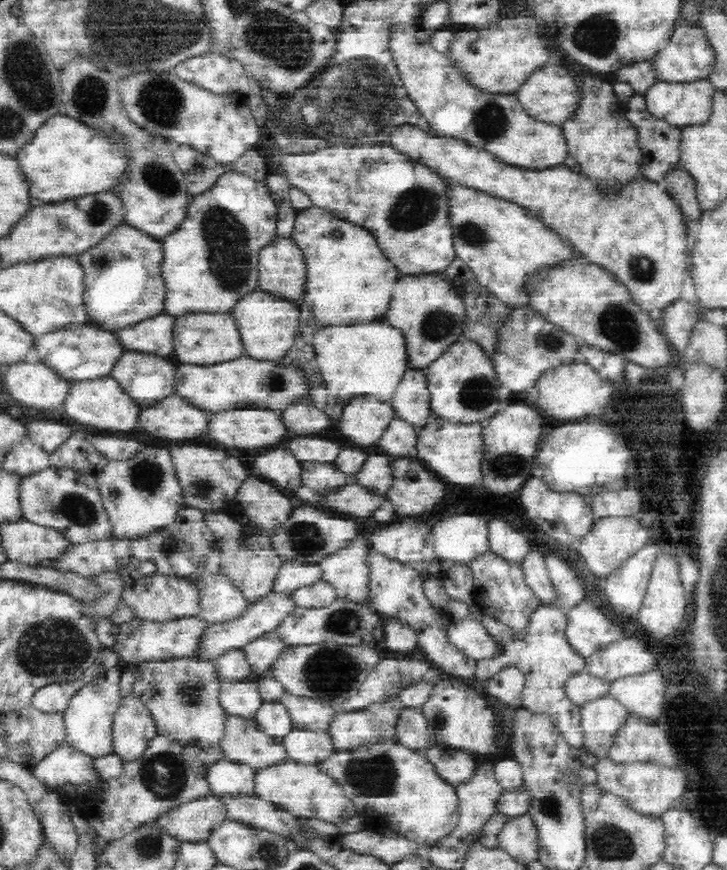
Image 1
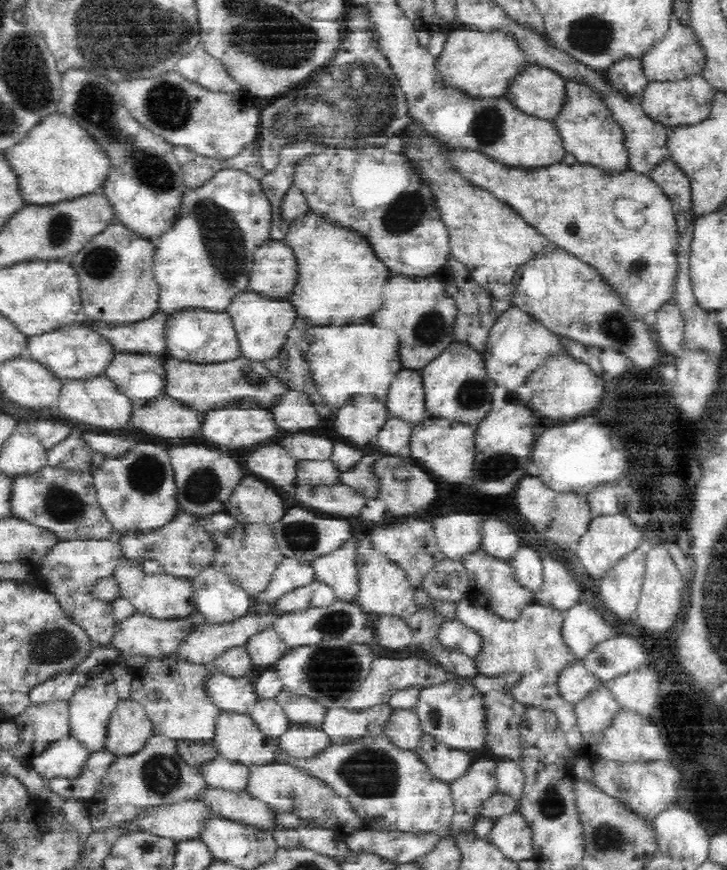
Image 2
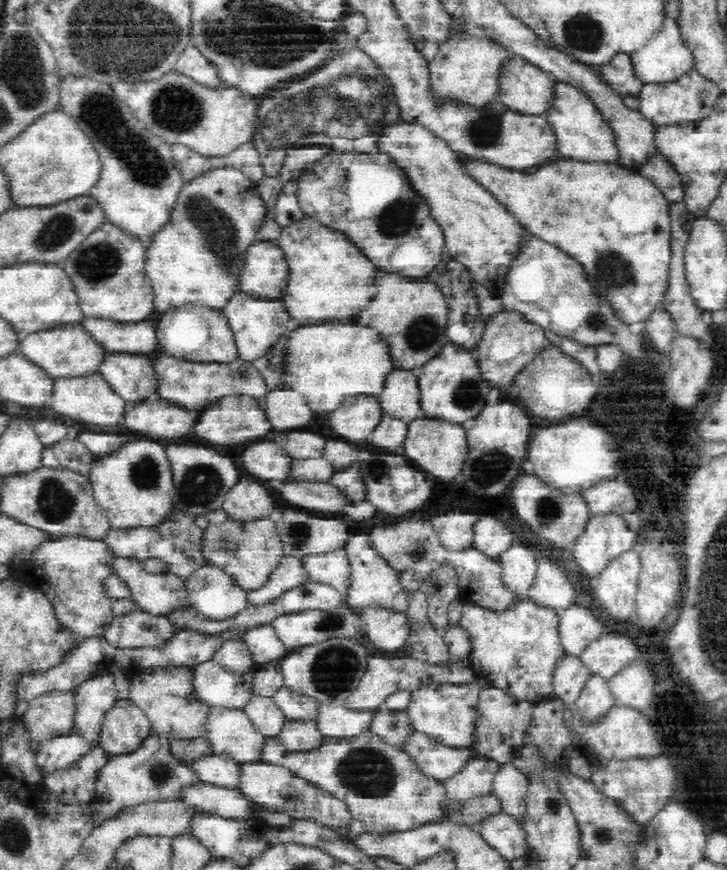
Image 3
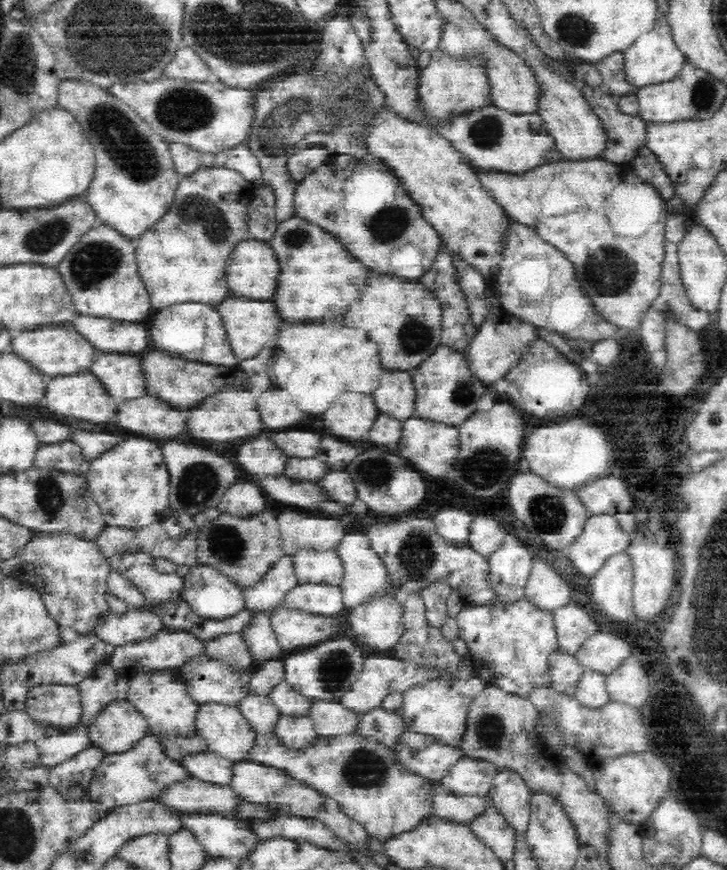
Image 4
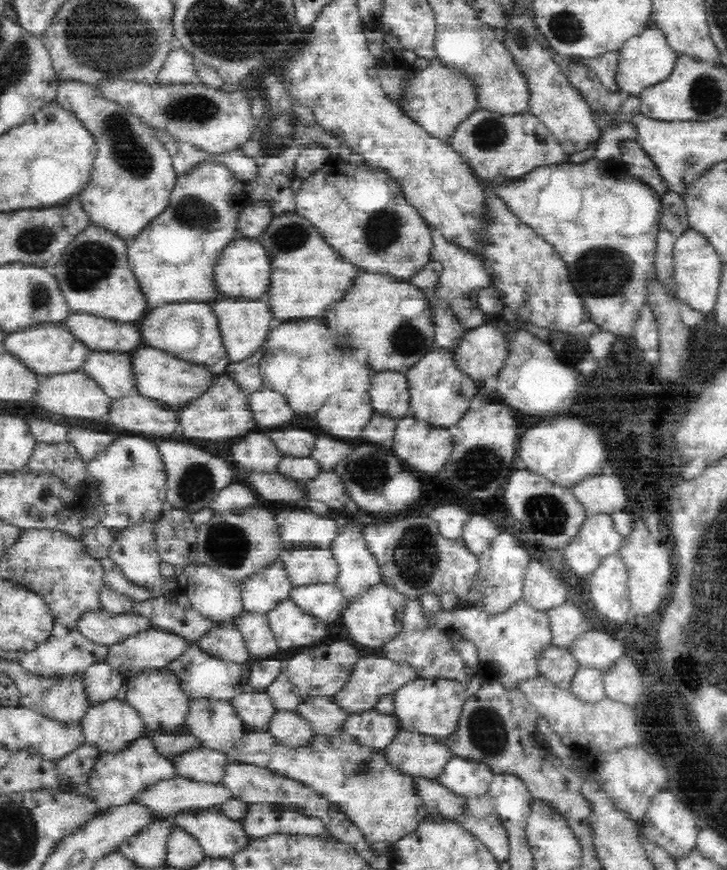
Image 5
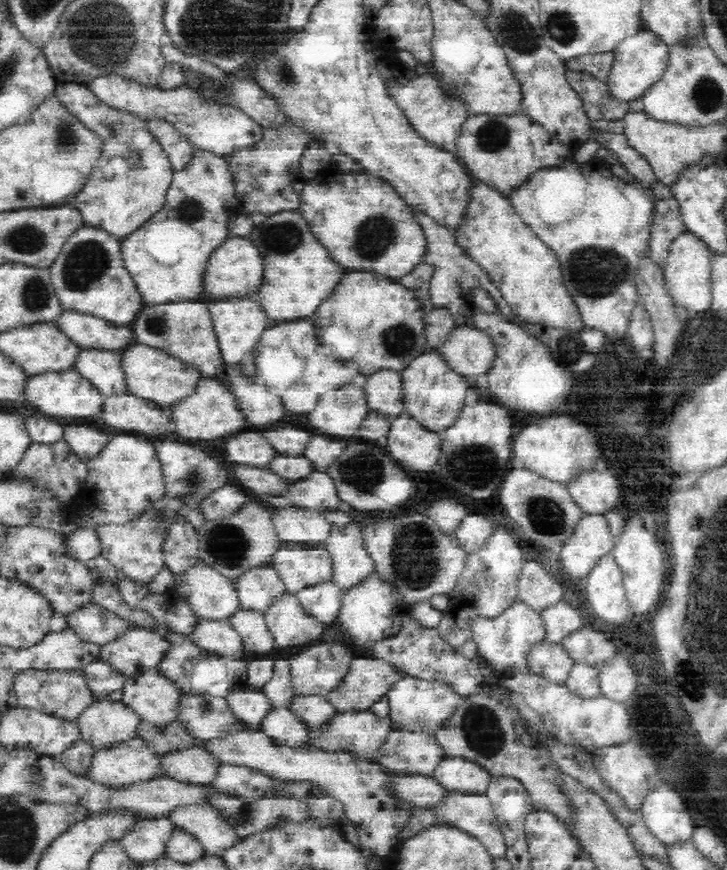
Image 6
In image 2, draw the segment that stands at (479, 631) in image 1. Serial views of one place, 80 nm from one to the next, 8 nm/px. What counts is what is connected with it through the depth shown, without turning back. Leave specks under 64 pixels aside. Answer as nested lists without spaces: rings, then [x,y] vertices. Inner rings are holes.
[[[458,619],[444,622],[437,628],[437,640],[443,648],[473,657],[479,649],[479,636]]]

